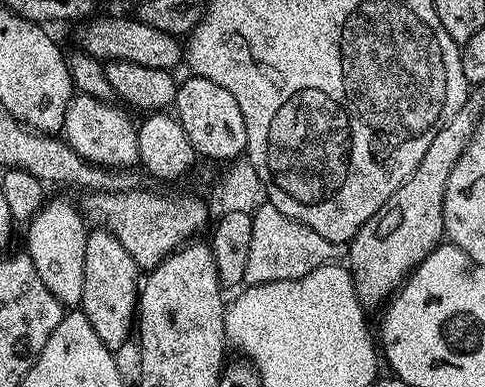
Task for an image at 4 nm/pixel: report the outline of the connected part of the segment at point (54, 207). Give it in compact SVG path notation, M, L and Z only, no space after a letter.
M50 196L40 211L27 222L24 248L29 254L39 279L47 283L47 291L59 299L63 307L80 306L83 299L83 259L87 259L86 218L82 210L77 209L65 197Z

